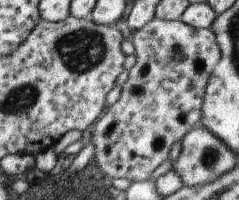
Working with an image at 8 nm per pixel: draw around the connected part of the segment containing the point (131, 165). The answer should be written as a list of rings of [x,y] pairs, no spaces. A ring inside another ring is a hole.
[[[153,18],[149,23],[146,23],[141,29],[135,31],[129,38],[135,47],[135,58],[136,62],[129,71],[129,77],[127,81],[121,87],[121,95],[117,99],[116,103],[105,108],[102,116],[92,125],[94,127],[92,131],[91,141],[94,144],[95,150],[93,155],[94,163],[96,167],[103,171],[105,182],[109,182],[115,177],[125,177],[130,181],[141,181],[146,180],[149,175],[159,167],[162,163],[168,159],[169,151],[174,143],[181,140],[186,133],[189,133],[193,128],[200,124],[201,111],[203,111],[203,96],[207,80],[209,79],[210,73],[213,73],[215,66],[221,59],[221,49],[219,43],[217,43],[217,37],[212,28],[194,28],[183,21],[179,20],[161,20],[159,18]]]

